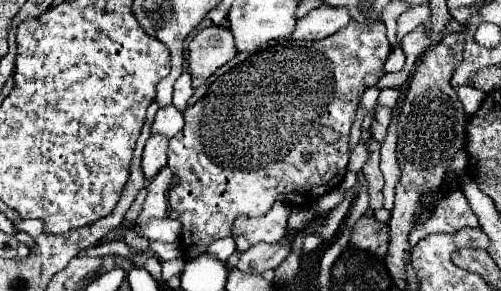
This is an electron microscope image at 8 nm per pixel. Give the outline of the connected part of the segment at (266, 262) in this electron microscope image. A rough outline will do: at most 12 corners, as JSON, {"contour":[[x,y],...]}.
{"contour":[[291,235],[277,245],[257,243],[241,253],[237,269],[263,273],[291,251]]}

